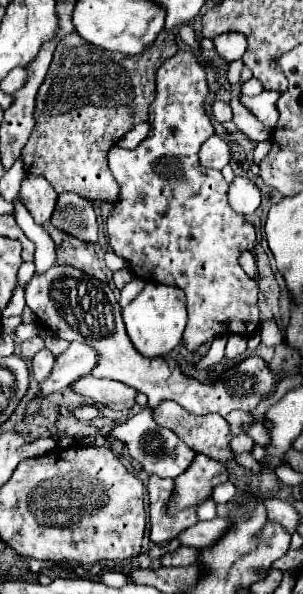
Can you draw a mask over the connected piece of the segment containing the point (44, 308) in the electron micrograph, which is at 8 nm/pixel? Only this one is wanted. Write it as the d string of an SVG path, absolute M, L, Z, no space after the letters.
M52 266L46 274L42 276L32 276L32 280L26 286L26 304L28 308L38 316L38 320L48 326L56 336L68 340L68 342L84 342L88 346L94 346L100 354L98 366L92 370L94 378L108 378L108 380L118 380L122 384L132 386L134 390L142 392L148 396L148 402L152 404L152 408L156 408L158 402L162 400L174 400L178 402L182 408L194 412L194 414L210 414L216 412L220 416L228 416L232 410L240 408L240 396L268 396L272 394L276 388L276 384L280 380L286 378L284 372L276 372L272 370L260 356L248 356L238 364L228 366L222 374L214 376L210 382L200 382L198 378L186 376L182 374L178 362L174 362L174 358L142 358L142 354L138 354L138 350L134 350L134 346L130 346L130 338L126 338L126 330L124 330L124 322L122 322L122 314L120 314L120 304L114 298L114 292L110 290L110 286L106 282L100 282L72 266Z

